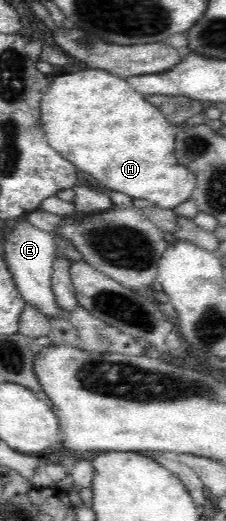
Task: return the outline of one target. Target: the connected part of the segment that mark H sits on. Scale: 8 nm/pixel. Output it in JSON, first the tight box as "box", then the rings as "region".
{"box":[40,68,195,210],"region":[[[88,68],[57,76],[41,98],[40,120],[50,146],[79,173],[96,179],[107,191],[113,190],[128,195],[133,201],[143,200],[161,209],[172,210],[187,202],[195,190],[194,173],[174,157],[176,126],[118,75]]]}

